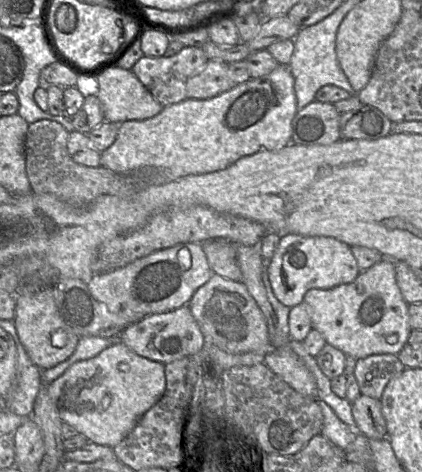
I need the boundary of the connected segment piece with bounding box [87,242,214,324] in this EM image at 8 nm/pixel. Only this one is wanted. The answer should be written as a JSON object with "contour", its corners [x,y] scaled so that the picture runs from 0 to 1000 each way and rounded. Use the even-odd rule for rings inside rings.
{"contour":[[[431,515],[325,549],[296,566],[227,578],[206,597],[218,627],[254,657],[308,680],[308,686],[363,667],[445,646],[462,619],[507,581],[479,515]]]}

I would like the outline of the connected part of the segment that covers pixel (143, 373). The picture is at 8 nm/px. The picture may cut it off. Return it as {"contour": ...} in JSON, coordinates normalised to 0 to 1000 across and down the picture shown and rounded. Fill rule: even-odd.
{"contour":[[[275,722],[232,752],[178,767],[111,816],[118,843],[149,894],[173,903],[213,936],[270,949],[322,903],[334,883],[386,839],[393,820],[391,771],[336,756]]]}

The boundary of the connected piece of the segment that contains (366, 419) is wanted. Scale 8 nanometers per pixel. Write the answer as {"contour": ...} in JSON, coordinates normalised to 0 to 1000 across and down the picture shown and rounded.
{"contour":[[[853,837],[834,856],[841,911],[872,930],[917,928],[917,903],[905,877],[903,850],[867,837]]]}

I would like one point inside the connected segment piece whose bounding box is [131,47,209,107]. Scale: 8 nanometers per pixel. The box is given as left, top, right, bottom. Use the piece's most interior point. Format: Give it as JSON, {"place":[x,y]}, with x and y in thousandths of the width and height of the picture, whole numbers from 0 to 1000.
{"place":[393,165]}

